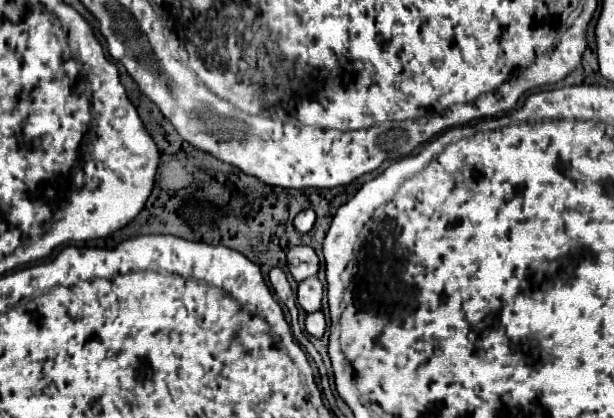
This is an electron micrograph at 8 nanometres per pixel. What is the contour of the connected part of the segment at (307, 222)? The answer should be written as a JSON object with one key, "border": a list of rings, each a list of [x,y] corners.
{"border":[[[302,210],[302,212],[296,216],[294,226],[296,226],[298,232],[308,232],[308,230],[314,226],[314,222],[316,222],[314,210]]]}

